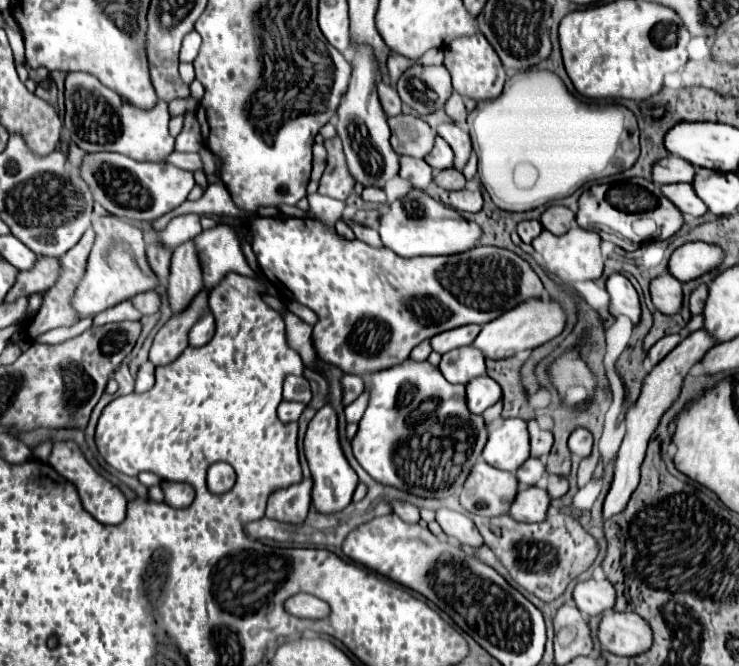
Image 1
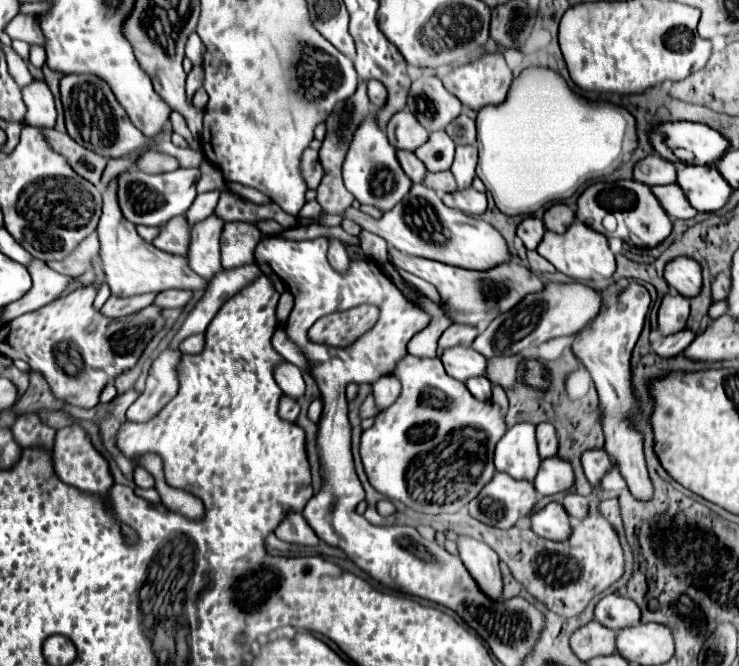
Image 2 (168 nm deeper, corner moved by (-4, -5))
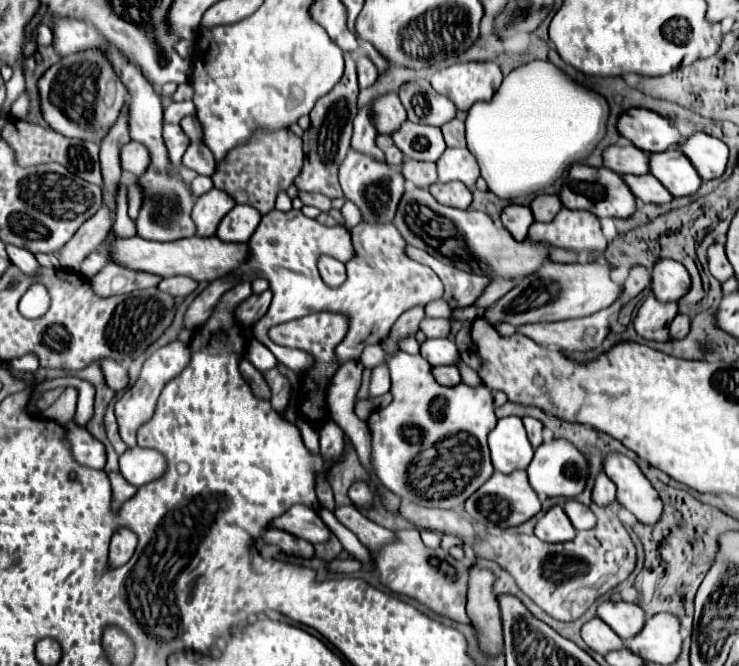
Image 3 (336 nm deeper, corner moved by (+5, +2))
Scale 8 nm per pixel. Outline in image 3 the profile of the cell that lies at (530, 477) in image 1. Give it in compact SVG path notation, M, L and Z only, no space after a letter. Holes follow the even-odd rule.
M553 439L553 441L537 447L535 457L533 457L531 465L527 467L527 473L529 473L531 487L535 489L535 493L539 497L575 499L585 489L587 475L589 475L589 461L585 461L585 455L575 445L569 445L569 441Z

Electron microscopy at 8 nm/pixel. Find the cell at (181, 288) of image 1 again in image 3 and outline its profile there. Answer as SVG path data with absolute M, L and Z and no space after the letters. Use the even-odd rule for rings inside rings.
M213 187L209 193L203 193L193 207L193 221L197 225L197 235L203 235L203 237L215 235L221 219L235 205L237 203L233 201L233 197L229 197L227 193L221 193L221 189Z

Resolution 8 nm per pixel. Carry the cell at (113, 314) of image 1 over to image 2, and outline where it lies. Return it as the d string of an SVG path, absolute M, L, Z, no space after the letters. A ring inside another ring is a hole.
M140 294L140 296L132 296L132 298L116 298L110 296L108 302L102 306L102 314L108 318L124 318L130 316L134 312L140 312L142 308L150 306L156 294Z

